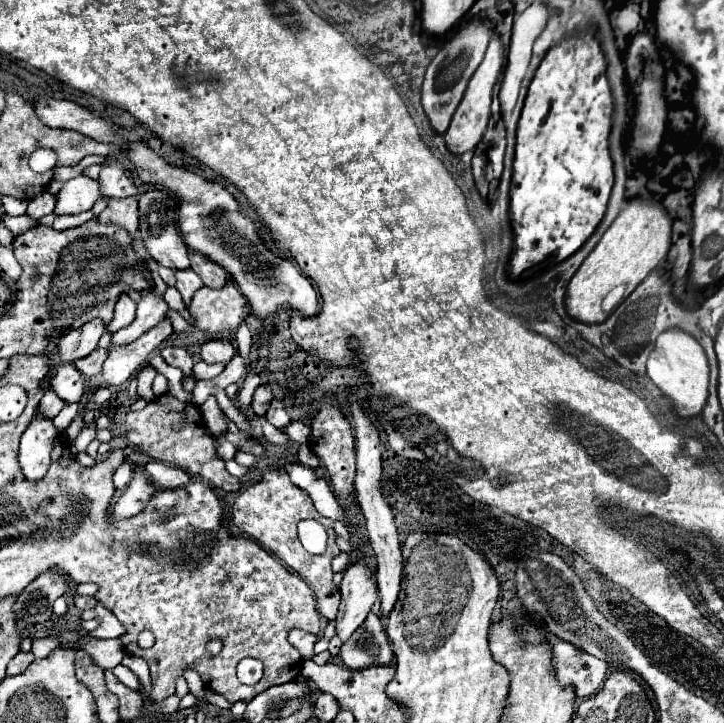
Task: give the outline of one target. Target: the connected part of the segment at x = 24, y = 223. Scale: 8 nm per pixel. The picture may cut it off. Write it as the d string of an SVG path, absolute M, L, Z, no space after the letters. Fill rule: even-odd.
M3 214L1 220L3 220L3 224L5 224L15 236L19 236L19 234L31 230L31 228L37 224L37 220L29 218L27 214L25 214L25 216L7 216L7 214Z

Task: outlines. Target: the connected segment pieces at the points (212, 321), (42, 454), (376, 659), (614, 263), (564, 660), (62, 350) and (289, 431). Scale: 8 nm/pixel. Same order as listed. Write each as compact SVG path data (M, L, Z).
M231 280L219 290L209 286L199 288L187 310L197 318L197 328L211 334L235 332L249 316L245 296L241 296L237 284Z
M39 412L33 416L31 424L21 436L19 444L19 466L27 480L39 480L45 476L51 462L51 448L59 430L53 420L43 418Z
M369 612L365 622L341 646L339 656L343 664L351 670L359 670L375 664L389 664L393 658L393 650L381 618Z
M629 198L615 218L615 222L605 230L599 244L585 258L581 268L575 272L567 286L565 304L569 316L579 322L597 324L607 318L601 308L603 298L619 284L625 284L625 296L635 290L635 286L661 262L667 258L671 246L671 218L667 210L657 200Z
M555 640L553 650L555 650L555 668L557 668L557 676L561 684L567 682L575 686L575 692L581 698L601 688L607 676L605 660L599 660L587 654L565 640Z
M93 318L81 328L69 332L59 342L59 358L63 362L73 364L75 360L91 354L97 348L97 342L103 332L105 332L105 322L101 318Z
M293 420L285 426L283 430L293 442L299 442L299 444L307 444L309 442L309 434L311 434L311 428L299 420Z

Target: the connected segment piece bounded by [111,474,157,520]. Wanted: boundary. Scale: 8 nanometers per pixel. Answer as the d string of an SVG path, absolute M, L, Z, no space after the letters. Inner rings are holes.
M135 474L131 484L119 494L117 502L111 508L111 518L113 520L123 520L139 514L139 510L145 508L147 500L157 488L151 484L151 480L145 474Z

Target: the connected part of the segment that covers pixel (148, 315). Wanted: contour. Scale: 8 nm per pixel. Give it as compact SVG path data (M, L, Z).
M147 292L147 294L141 294L141 300L137 304L137 318L123 330L117 330L113 334L113 344L129 344L133 342L139 334L143 334L147 328L153 328L157 326L165 316L167 316L167 302L153 294L153 292Z

